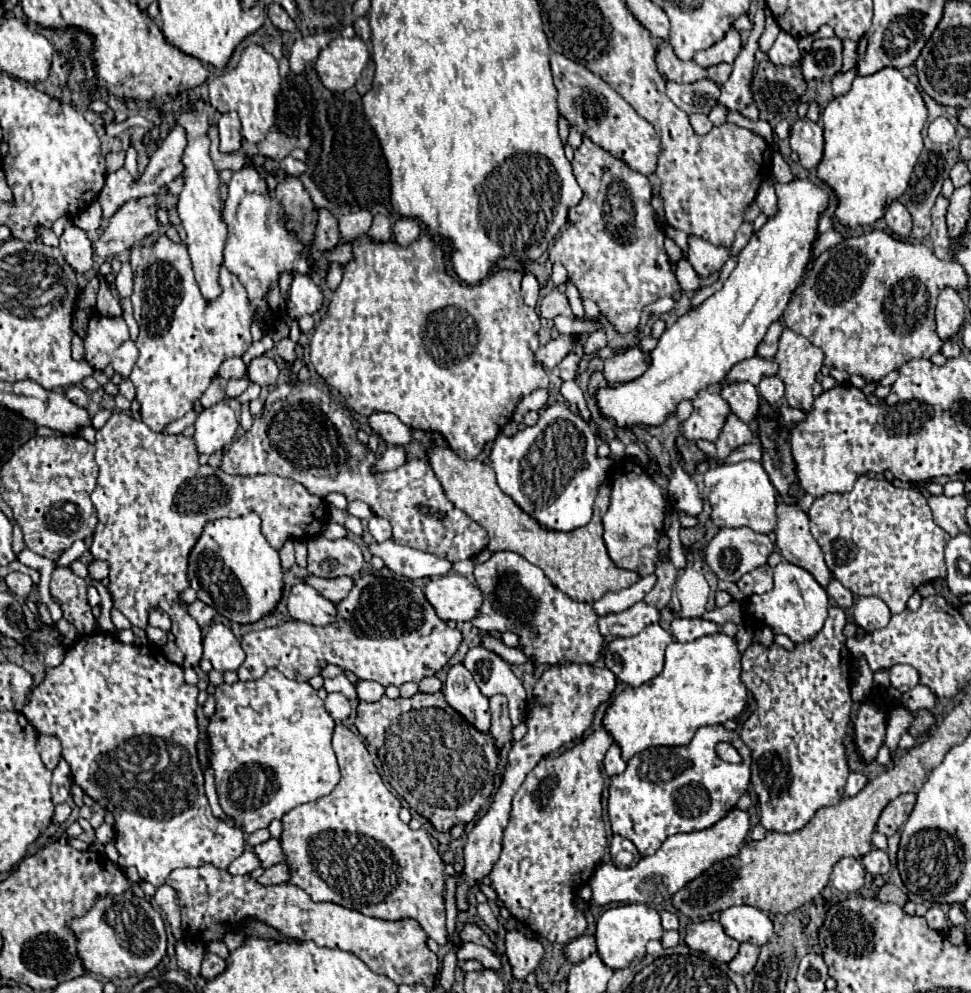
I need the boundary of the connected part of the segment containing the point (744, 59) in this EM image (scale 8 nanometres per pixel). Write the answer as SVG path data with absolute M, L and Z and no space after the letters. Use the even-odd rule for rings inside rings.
M758 8L752 34L750 34L746 46L742 48L740 56L736 58L734 70L732 70L728 82L720 88L718 104L740 112L742 108L746 108L748 104L754 102L754 98L750 96L750 80L752 80L752 70L754 70L754 52L758 50L758 38L762 34L762 30L764 30L764 12Z

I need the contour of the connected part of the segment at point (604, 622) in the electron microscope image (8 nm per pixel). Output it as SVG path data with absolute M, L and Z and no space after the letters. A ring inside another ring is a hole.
M636 602L634 606L626 608L624 612L618 614L606 614L598 618L598 628L602 636L634 636L640 630L644 630L648 624L654 624L660 620L660 612L646 604L646 602Z

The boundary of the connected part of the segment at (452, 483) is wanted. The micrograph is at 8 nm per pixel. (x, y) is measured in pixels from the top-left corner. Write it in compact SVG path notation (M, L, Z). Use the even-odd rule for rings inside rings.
M432 444L432 448L428 450L428 462L436 478L440 480L446 498L454 506L464 510L474 522L486 528L490 536L490 552L512 550L524 556L534 566L542 568L548 580L572 600L592 604L600 600L606 592L620 592L638 582L640 576L636 572L622 570L610 560L606 544L602 540L602 517L610 504L611 491L608 484L599 486L593 507L594 516L586 526L576 528L572 532L554 532L542 528L532 516L518 508L510 496L506 496L498 488L494 470L488 464L480 460L462 460L450 448L438 444Z

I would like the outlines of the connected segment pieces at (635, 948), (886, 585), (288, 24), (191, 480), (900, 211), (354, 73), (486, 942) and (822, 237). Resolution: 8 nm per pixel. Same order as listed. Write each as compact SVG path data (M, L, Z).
M622 904L622 906L612 906L608 908L596 924L596 944L598 944L598 956L602 962L612 968L620 970L630 966L634 958L640 958L646 954L646 944L650 940L660 940L662 938L662 924L660 924L660 914L646 906L646 904Z
M860 476L852 492L826 494L816 498L808 510L808 516L810 528L816 532L816 540L826 556L826 564L832 576L842 582L854 596L878 596L888 604L892 614L906 610L906 602L918 586L946 576L944 548L950 540L950 534L936 526L926 498L916 488L896 488L888 480Z
M270 4L268 8L268 18L272 20L272 24L280 30L288 30L288 32L294 32L296 30L296 22L288 16L288 12L280 6L280 4Z
M112 412L112 416L108 418L108 422L96 432L96 464L100 466L100 474L98 474L98 484L94 488L94 492L90 494L92 498L92 504L96 508L96 516L98 516L98 524L96 524L96 530L94 530L94 540L92 540L92 546L90 546L90 552L92 552L92 558L94 560L104 560L108 562L110 566L110 572L108 572L108 592L112 594L112 602L116 598L116 608L138 628L146 628L146 622L148 622L148 610L152 606L160 606L164 612L168 612L170 620L172 620L172 634L176 636L176 646L184 652L184 668L192 668L200 662L202 658L202 630L200 626L196 624L196 620L186 612L188 604L182 600L182 590L188 588L188 580L186 580L186 560L190 556L190 548L194 548L194 544L198 542L198 536L202 534L202 528L206 522L210 520L218 520L218 518L238 518L238 516L244 516L246 512L256 512L262 520L262 534L266 536L266 540L270 542L270 546L274 550L280 550L282 544L292 538L292 540L306 540L306 532L310 530L310 534L320 534L322 528L326 526L326 502L324 498L318 498L310 492L306 492L306 488L290 478L280 478L280 476L274 476L274 474L264 474L264 476L234 476L234 474L226 474L222 472L222 468L212 468L210 464L200 464L198 462L198 452L194 448L194 438L188 438L184 434L156 434L152 432L144 422L138 422L134 420L132 416L128 416L126 412Z
M894 200L894 202L890 204L890 208L888 208L884 220L886 220L888 228L890 228L894 234L904 236L904 238L910 236L910 230L912 230L912 218L910 218L910 212L908 212L898 200Z
M336 36L316 58L314 68L322 84L332 92L344 92L356 84L360 72L366 68L370 52L366 42L358 36Z
M464 924L464 928L460 930L460 942L464 944L464 942L474 942L474 944L480 944L480 946L486 946L486 948L490 948L492 952L496 950L496 944L488 938L488 934L480 928L480 926L476 926L476 924Z
M828 230L824 234L818 234L818 240L814 240L814 252L810 258L810 264L814 264L814 256L820 256L826 248L832 248L834 244L838 244L842 240L842 236L834 230Z

